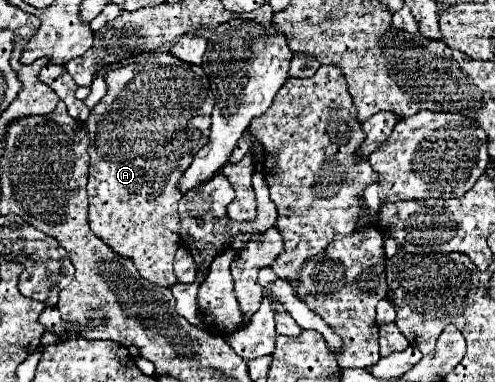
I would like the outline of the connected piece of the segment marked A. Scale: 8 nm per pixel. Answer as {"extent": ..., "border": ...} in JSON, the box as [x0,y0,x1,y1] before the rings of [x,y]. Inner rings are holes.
{"extent":[85,51,215,287],"border":[[[163,51],[145,61],[111,67],[105,73],[105,81],[107,95],[91,109],[89,119],[85,121],[85,129],[91,137],[87,149],[91,157],[87,183],[89,225],[97,237],[113,247],[113,251],[129,257],[141,277],[167,287],[177,281],[173,273],[173,257],[179,247],[177,201],[181,199],[181,191],[177,191],[177,181],[209,137],[211,109],[215,103],[209,79],[201,65],[185,65],[185,61],[177,61],[169,51]]]}

